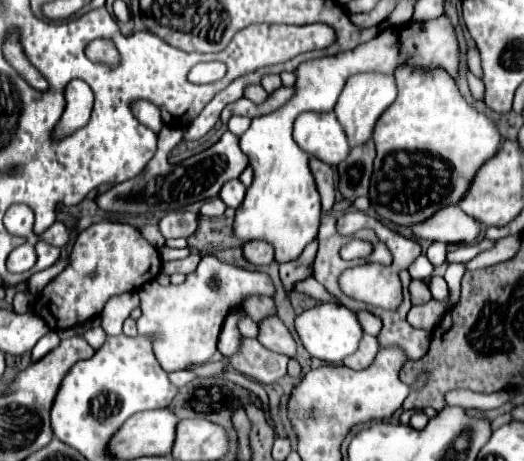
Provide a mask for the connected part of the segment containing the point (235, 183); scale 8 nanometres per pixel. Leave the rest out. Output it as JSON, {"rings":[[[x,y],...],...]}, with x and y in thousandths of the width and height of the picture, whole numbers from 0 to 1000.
{"rings":[[[443,388],[443,393],[427,397],[427,406],[424,406],[424,414],[420,414],[420,432],[424,432],[435,449],[443,449],[443,453],[458,449],[466,423],[469,423],[469,406],[462,401],[458,388]]]}

